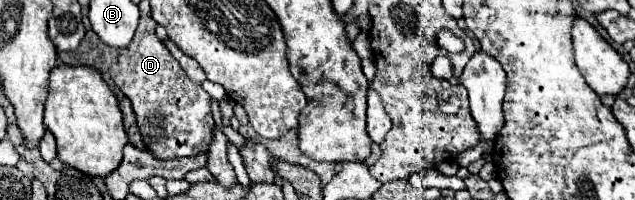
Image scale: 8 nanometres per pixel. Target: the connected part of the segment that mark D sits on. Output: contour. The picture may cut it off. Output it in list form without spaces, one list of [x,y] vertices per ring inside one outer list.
[[[140,17],[130,47],[114,49],[106,47],[86,23],[86,35],[80,47],[70,53],[60,53],[58,57],[66,65],[88,65],[114,79],[120,91],[130,99],[144,143],[154,157],[174,159],[204,153],[216,129],[210,111],[210,95],[186,77],[168,47],[154,35],[154,27],[156,21],[152,17]]]

